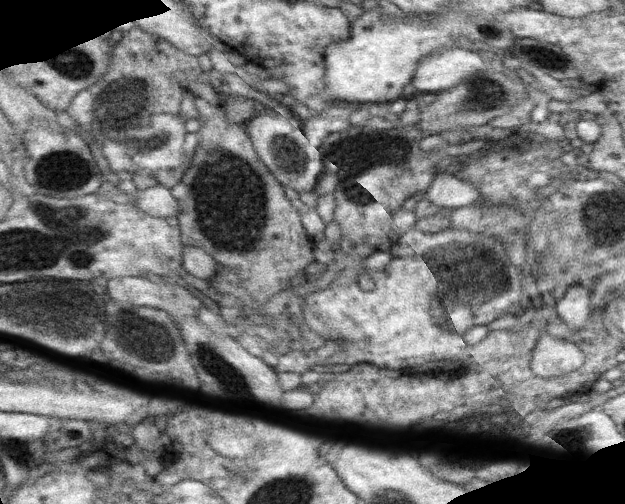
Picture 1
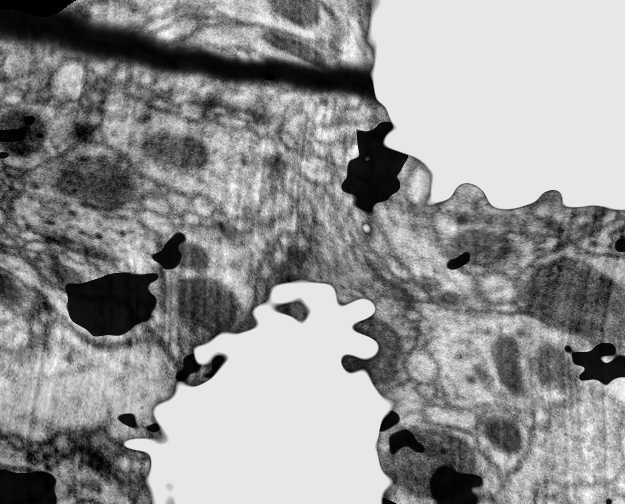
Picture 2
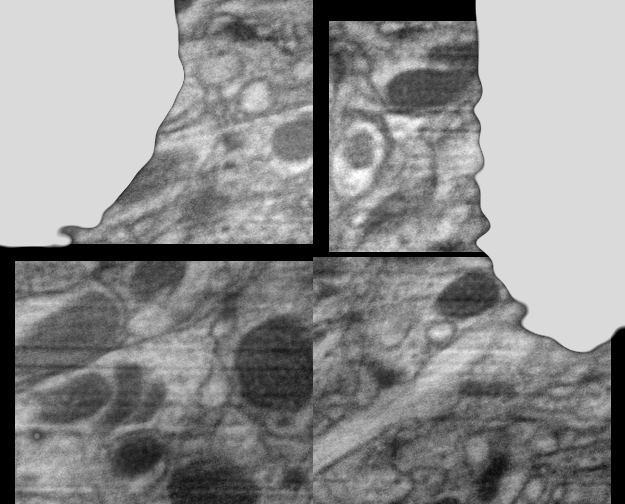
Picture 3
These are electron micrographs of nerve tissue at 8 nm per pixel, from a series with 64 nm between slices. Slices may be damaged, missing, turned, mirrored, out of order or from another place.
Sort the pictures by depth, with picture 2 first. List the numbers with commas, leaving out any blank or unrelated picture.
2, 3, 1

